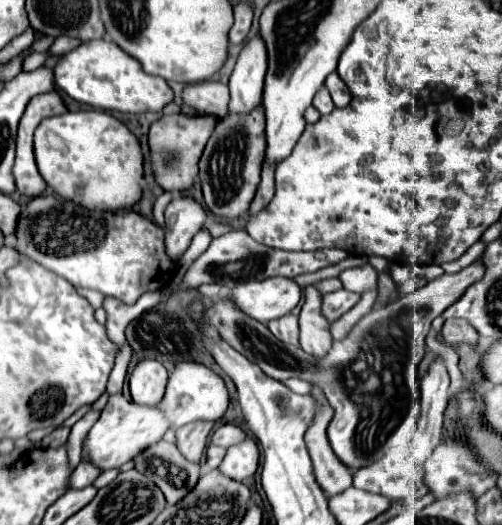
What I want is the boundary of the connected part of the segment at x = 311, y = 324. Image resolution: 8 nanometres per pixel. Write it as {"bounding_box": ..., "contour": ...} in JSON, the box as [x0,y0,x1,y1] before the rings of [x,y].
{"bounding_box":[300,285,332,357],"contour":[[[306,285],[304,289],[304,305],[300,311],[300,347],[312,357],[324,357],[332,347],[330,323],[322,315],[320,297],[322,293],[316,285]]]}

